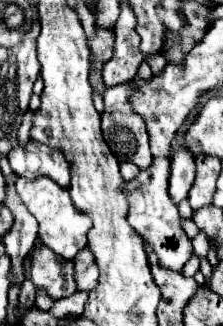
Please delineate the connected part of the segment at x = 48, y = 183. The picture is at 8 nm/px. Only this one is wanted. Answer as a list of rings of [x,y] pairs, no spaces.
[[[18,177],[16,191],[26,209],[38,219],[38,235],[42,237],[42,243],[46,243],[46,247],[50,247],[56,255],[62,255],[62,259],[74,259],[76,253],[86,245],[86,233],[92,227],[92,223],[86,213],[74,207],[68,189],[60,187],[48,177],[38,177],[32,181]]]

